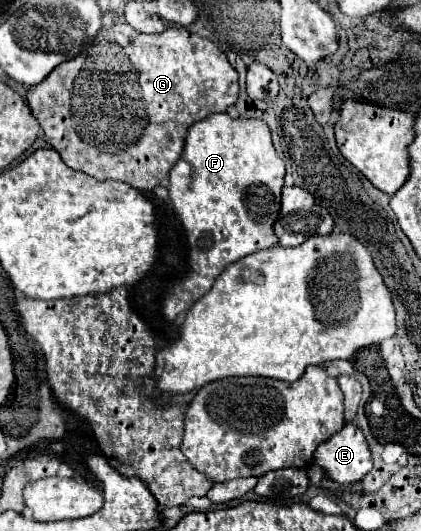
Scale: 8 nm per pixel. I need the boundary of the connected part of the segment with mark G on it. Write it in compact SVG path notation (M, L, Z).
M117 21L113 25L103 27L95 35L93 43L83 53L79 53L79 57L75 57L75 59L71 59L71 61L67 61L63 65L57 65L57 69L51 71L51 77L47 77L43 83L31 87L29 93L27 93L27 101L29 101L29 107L31 107L33 115L41 123L41 129L45 133L45 141L53 149L59 151L61 159L71 169L83 171L87 175L95 175L101 181L113 179L113 181L123 181L123 183L127 183L127 185L131 185L135 189L141 189L141 191L151 191L151 189L155 189L159 185L159 181L169 173L169 169L181 157L187 127L197 123L197 121L201 121L203 117L207 117L211 113L225 113L225 109L237 101L237 93L239 93L239 83L237 83L235 67L227 61L227 55L215 43L211 43L209 39L205 39L205 47L201 47L201 45L195 45L191 31L181 29L181 27L167 27L163 33L151 33L149 35L149 33L139 33L139 31L131 29L123 21Z

